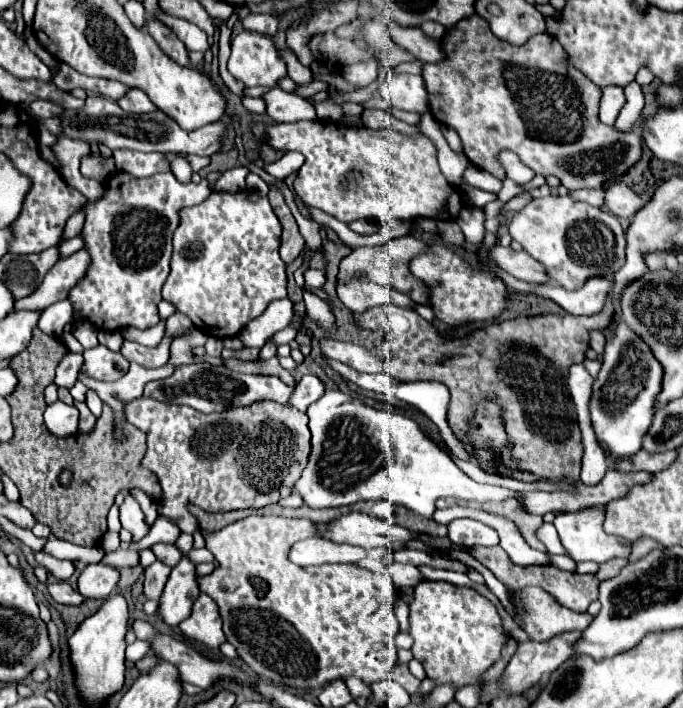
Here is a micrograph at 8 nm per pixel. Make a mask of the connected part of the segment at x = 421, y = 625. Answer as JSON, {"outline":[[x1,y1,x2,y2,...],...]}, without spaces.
{"outline":[[422,580,414,588,414,602,410,606,410,626,410,636,414,638,412,654,424,666,426,676,434,678,436,684,452,682,456,688,470,682,480,682,480,676,500,658,500,652,508,640,508,632,504,632,494,604,482,594,478,594,474,588,456,586,450,582]]}

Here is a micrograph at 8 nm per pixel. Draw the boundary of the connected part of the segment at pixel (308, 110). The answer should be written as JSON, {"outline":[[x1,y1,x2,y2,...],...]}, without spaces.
{"outline":[[282,88,268,90,262,100,266,102,266,114,274,122,300,122,300,120,316,120,316,110,310,100,288,94]]}

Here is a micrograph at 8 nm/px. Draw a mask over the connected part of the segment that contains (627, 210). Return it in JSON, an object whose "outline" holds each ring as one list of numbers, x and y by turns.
{"outline":[[616,180,616,182,612,182,612,184,606,186,604,204,606,204,606,210,612,212,614,216,630,218,630,216,634,216,638,212,640,198,624,182]]}

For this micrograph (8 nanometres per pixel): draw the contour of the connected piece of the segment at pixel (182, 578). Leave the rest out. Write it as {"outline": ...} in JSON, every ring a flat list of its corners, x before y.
{"outline":[[182,556,178,566,172,568,164,596,160,598,160,616,168,626,180,624,180,620,188,618,188,612,192,610,192,600,200,594,198,588,198,572,196,564,188,558]]}

